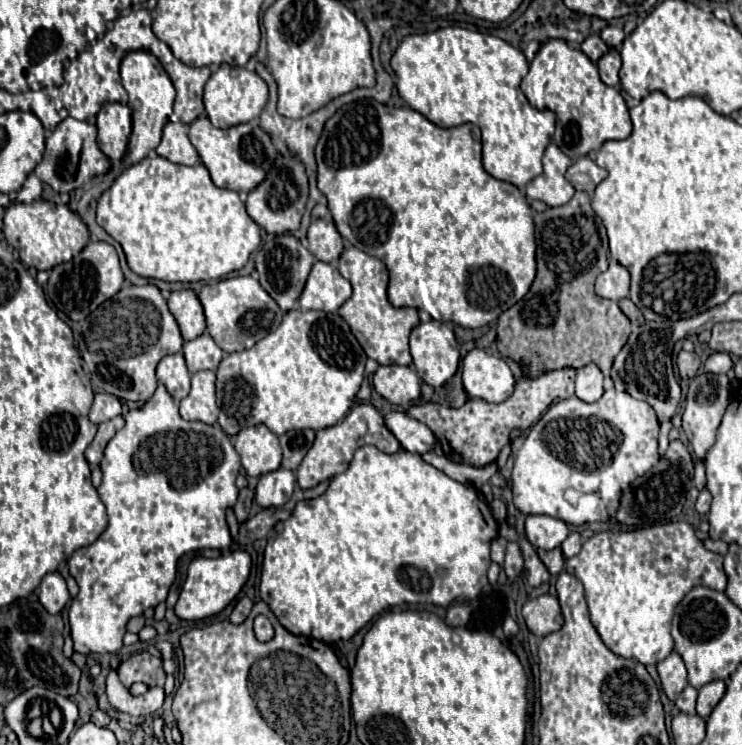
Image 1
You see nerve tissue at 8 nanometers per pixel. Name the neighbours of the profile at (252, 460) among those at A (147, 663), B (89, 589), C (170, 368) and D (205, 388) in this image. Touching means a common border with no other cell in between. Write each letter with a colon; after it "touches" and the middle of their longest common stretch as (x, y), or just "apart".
A: apart
B: touches (237, 454)
C: apart
D: apart

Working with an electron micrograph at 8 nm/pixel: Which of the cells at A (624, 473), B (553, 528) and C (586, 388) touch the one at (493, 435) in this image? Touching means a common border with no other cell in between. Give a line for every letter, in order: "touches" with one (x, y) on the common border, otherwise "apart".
A: touches (546, 410)
B: apart
C: touches (574, 382)

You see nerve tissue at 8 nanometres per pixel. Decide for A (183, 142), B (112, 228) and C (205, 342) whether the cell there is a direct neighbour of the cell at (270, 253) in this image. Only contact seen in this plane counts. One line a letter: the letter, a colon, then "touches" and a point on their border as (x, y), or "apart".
A: apart
B: touches (259, 245)
C: apart

